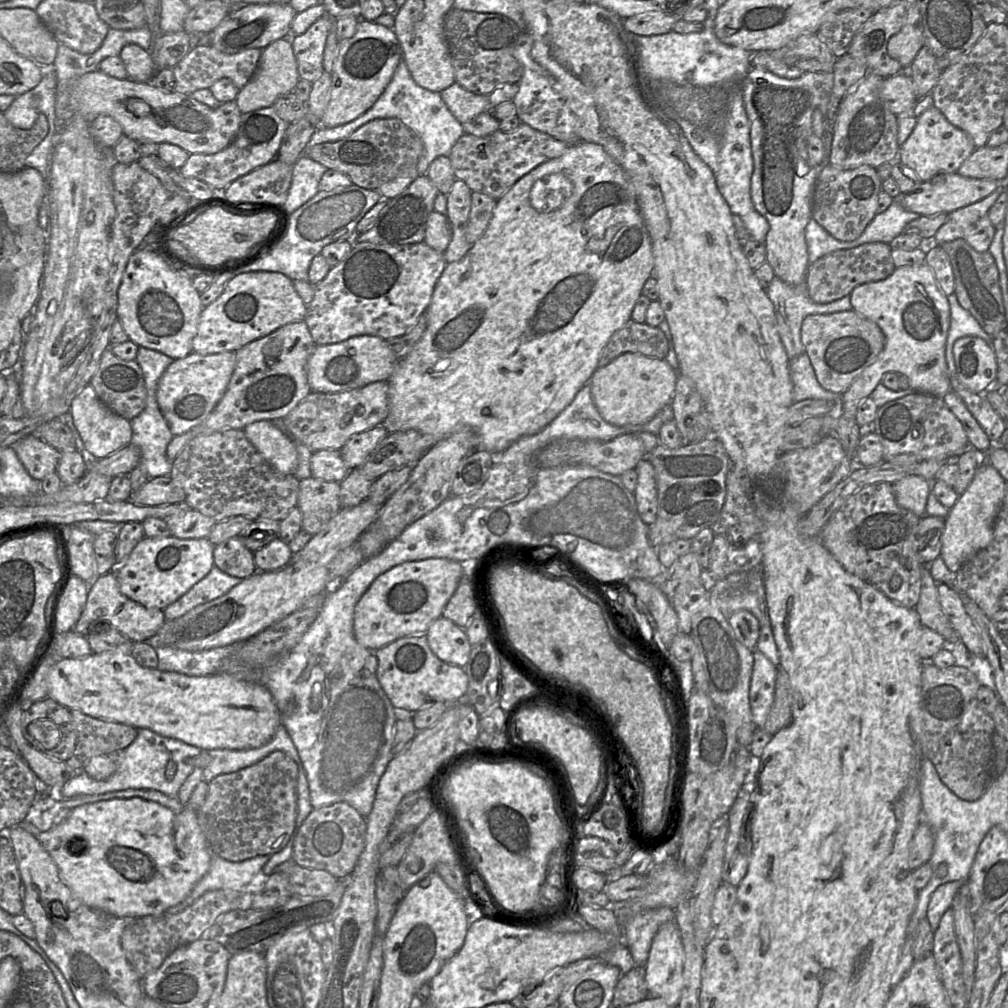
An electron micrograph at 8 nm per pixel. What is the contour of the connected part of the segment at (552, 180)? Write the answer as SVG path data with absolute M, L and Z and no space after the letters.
M579 142L569 145L567 151L560 157L544 162L520 178L496 203L493 217L482 236L472 245L467 254L459 261L448 263L439 277L426 310L427 327L420 340L413 346L411 351L399 359L394 372L388 379L389 383L389 412L386 419L381 423L388 433L405 430L416 430L422 434L433 436L439 441L459 428L469 426L478 435L478 448L491 454L500 454L512 443L522 436L533 435L540 432L550 422L552 422L575 398L578 391L589 383L593 373L598 368L601 353L608 344L613 334L621 329L631 318L633 308L642 294L642 288L646 280L653 275L654 257L652 251L652 241L641 213L635 187L627 172L610 157L603 147L592 142Z

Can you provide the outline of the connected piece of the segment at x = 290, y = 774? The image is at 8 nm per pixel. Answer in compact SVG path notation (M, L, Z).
M274 751L252 766L210 781L207 797L199 810L199 823L211 852L228 861L240 862L281 851L295 828L297 782L296 762L281 751Z

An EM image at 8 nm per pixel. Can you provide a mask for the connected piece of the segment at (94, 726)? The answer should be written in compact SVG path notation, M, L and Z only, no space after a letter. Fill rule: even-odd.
M76 709L70 712L77 731L75 750L66 761L72 776L84 772L93 757L122 751L137 736L138 729L132 726L96 719Z

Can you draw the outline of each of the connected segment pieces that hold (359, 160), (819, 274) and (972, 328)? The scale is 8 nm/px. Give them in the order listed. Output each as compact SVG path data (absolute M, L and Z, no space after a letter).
M378 118L359 127L348 137L314 146L307 145L304 155L347 175L353 184L376 190L385 182L401 177L411 167L417 167L423 152L420 137L398 118Z
M883 242L865 243L851 249L836 250L826 254L809 265L806 287L810 299L818 304L826 304L850 295L861 284L884 280L895 270L891 258L891 247Z
M955 293L948 295L947 299L950 308L950 326L946 341L945 358L951 380L957 379L953 356L954 342L964 336L974 336L982 338L992 346L992 337L982 329L977 320L967 310L961 307Z

